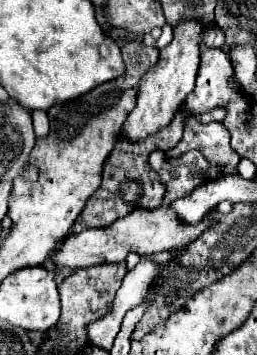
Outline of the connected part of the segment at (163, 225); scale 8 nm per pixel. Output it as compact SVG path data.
M137 208L129 216L115 220L111 226L71 234L69 238L63 240L61 248L57 252L53 252L51 264L63 266L63 268L69 268L69 270L85 270L89 266L121 262L121 260L127 258L127 254L131 250L139 252L143 256L145 254L151 256L151 254L159 254L163 250L181 248L181 246L191 244L197 236L201 236L201 232L207 226L209 226L209 218L203 218L203 222L199 222L197 226L181 226L181 222L177 222L177 216L173 214L173 210Z

